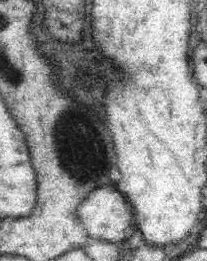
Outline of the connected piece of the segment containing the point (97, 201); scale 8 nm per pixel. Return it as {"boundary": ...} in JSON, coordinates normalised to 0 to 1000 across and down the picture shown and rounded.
{"boundary":[[[556,701],[430,732],[367,805],[425,927],[507,920],[599,939],[647,893],[638,793]]]}

